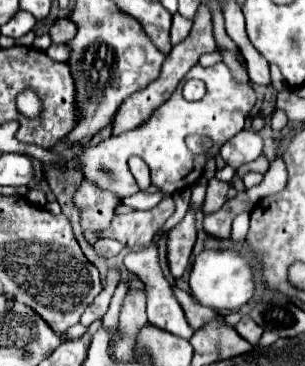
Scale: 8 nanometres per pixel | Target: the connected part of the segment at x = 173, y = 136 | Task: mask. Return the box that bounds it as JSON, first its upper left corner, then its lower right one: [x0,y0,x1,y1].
[75,62,255,198]

